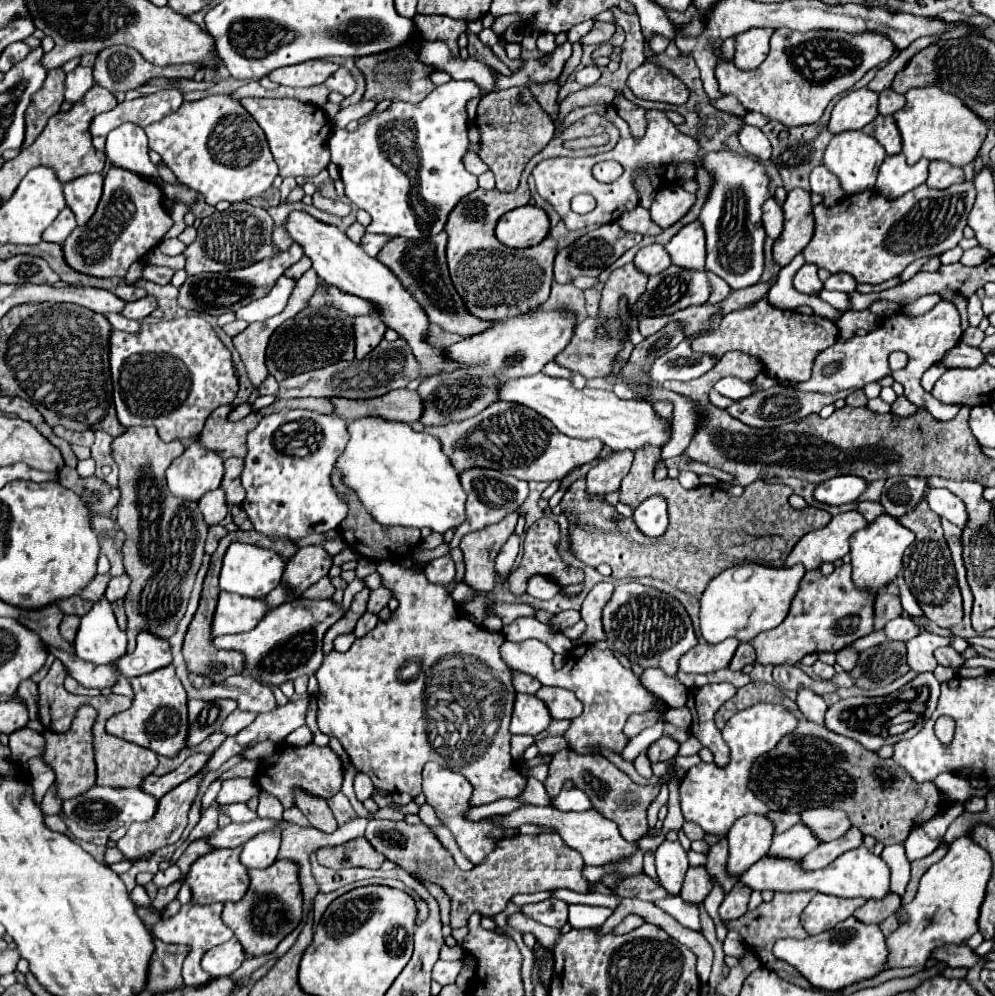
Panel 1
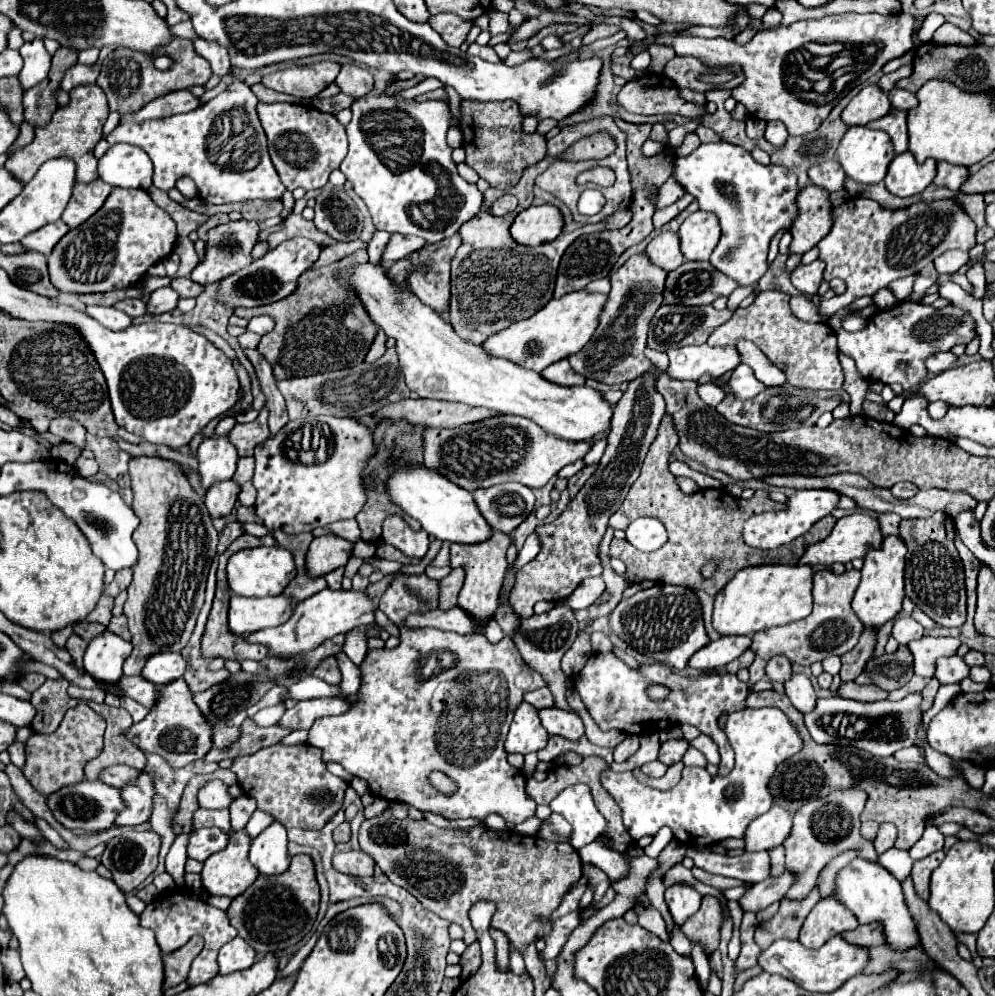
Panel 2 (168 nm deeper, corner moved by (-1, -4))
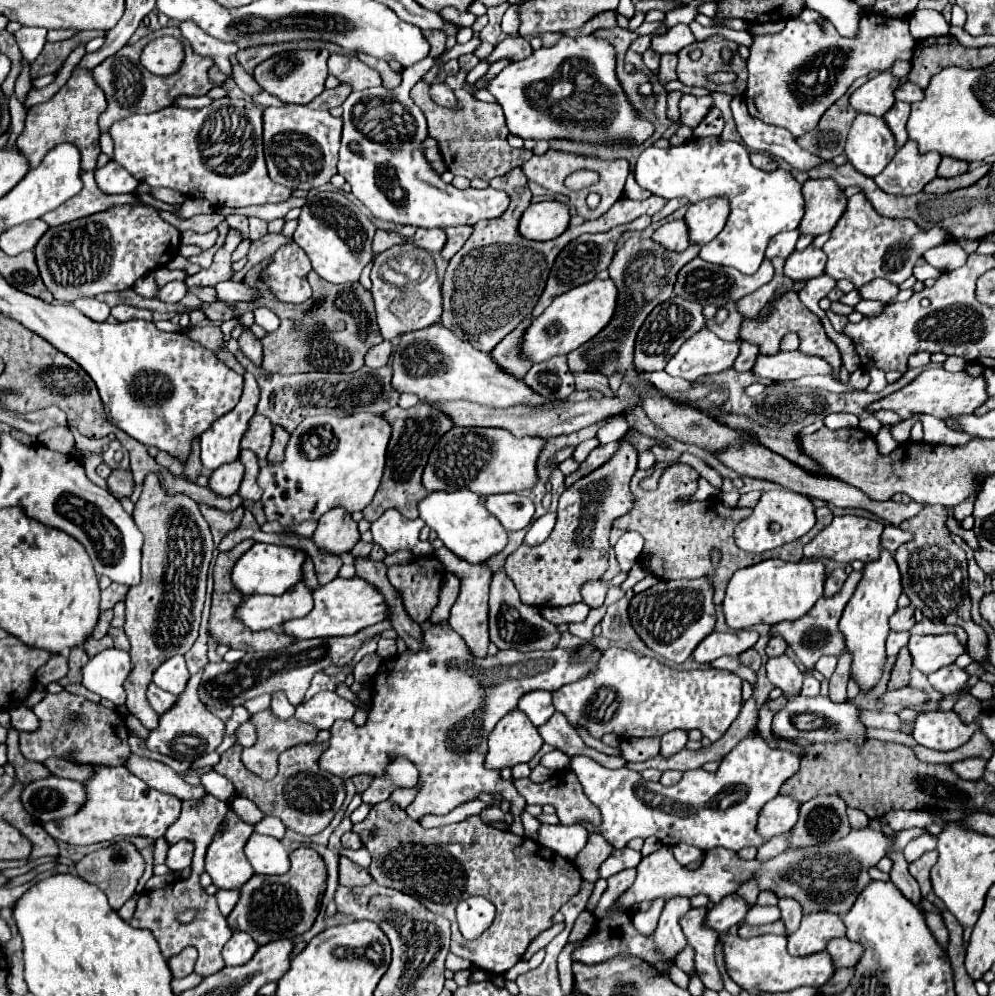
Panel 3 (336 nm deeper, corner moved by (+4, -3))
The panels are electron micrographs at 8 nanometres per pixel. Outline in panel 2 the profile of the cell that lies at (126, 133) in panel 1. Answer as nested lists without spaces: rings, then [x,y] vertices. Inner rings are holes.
[[[112,146],[98,160],[98,176],[114,188],[142,188],[152,186],[152,162],[138,146]]]

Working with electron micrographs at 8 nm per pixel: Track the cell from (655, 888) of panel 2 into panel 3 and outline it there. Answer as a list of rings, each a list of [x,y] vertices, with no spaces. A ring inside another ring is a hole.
[[[685,947],[683,951],[679,951],[679,957],[675,957],[675,963],[679,965],[679,969],[683,969],[689,975],[693,971],[693,949]]]

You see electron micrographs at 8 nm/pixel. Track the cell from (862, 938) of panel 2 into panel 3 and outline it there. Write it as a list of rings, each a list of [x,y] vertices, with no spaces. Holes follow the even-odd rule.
[[[837,937],[831,939],[827,945],[827,951],[835,963],[835,967],[853,967],[857,965],[859,957],[863,955],[863,945],[859,945],[857,941],[849,941],[847,937]]]

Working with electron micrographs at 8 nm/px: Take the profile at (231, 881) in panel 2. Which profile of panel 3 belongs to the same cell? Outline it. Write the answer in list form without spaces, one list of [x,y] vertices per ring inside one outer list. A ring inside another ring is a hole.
[[[233,811],[227,813],[221,829],[207,849],[205,871],[219,889],[241,889],[253,875],[243,847],[253,833],[253,825],[241,821]]]

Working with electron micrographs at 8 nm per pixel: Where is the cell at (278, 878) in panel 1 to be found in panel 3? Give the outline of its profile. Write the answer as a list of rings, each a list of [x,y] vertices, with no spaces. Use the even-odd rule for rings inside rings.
[[[299,847],[291,853],[291,869],[283,875],[253,875],[243,887],[235,909],[229,913],[227,923],[233,931],[245,931],[257,945],[267,945],[277,939],[297,939],[311,929],[319,901],[325,893],[325,863],[309,847]]]

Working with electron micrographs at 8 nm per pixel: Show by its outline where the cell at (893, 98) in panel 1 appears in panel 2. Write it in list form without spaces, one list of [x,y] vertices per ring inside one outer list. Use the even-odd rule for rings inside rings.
[[[892,88],[888,92],[888,98],[892,102],[892,108],[898,108],[898,110],[910,110],[910,108],[918,106],[916,94],[908,92],[908,90],[902,90],[902,88]]]

